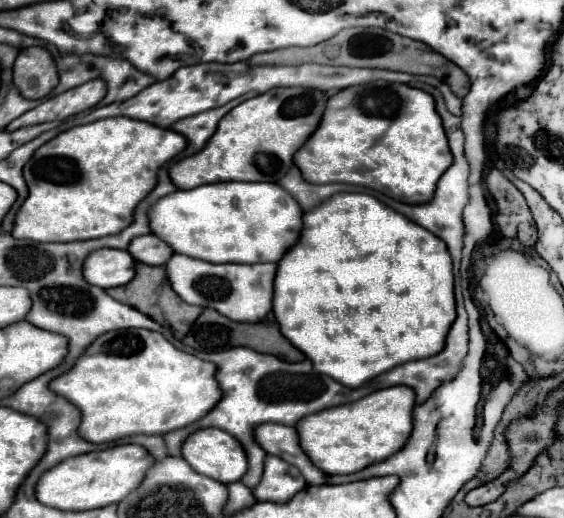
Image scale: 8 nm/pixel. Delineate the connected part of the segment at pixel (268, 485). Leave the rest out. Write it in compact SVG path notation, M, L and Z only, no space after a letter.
M266 456L264 460L264 474L260 484L252 490L254 498L264 502L288 502L296 492L306 488L304 476L292 464L286 464L278 456Z

